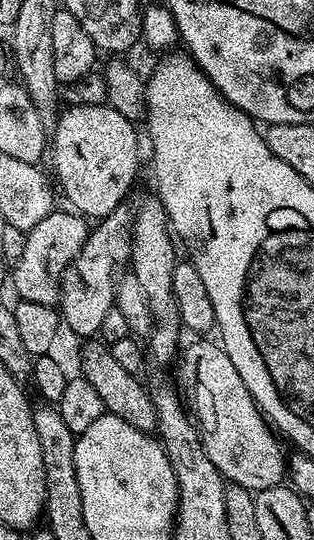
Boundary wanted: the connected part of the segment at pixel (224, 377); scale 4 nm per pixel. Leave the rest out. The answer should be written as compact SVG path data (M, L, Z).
M209 338L194 340L197 340L194 344L184 345L179 364L185 375L184 395L187 400L189 395L191 416L201 433L207 458L211 458L229 484L238 484L254 494L274 488L287 476L287 456L281 453L282 441L254 402L251 390L243 386L239 370L235 370L220 343L213 341L212 344Z

